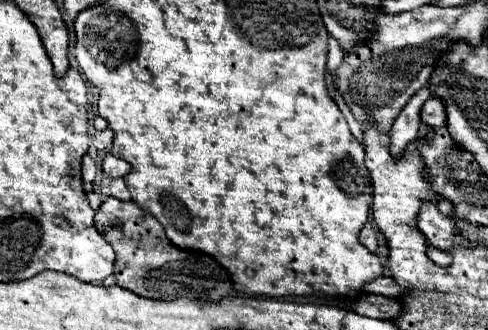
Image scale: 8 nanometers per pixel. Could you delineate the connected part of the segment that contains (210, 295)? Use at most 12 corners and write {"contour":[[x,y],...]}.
{"contour":[[110,196],[98,232],[118,286],[152,300],[234,292],[212,256],[182,250],[136,202]]}

